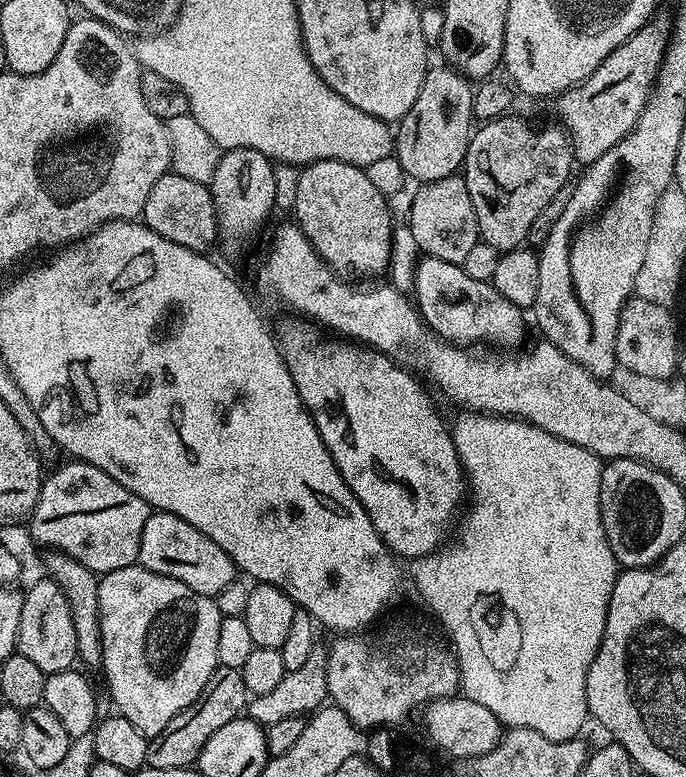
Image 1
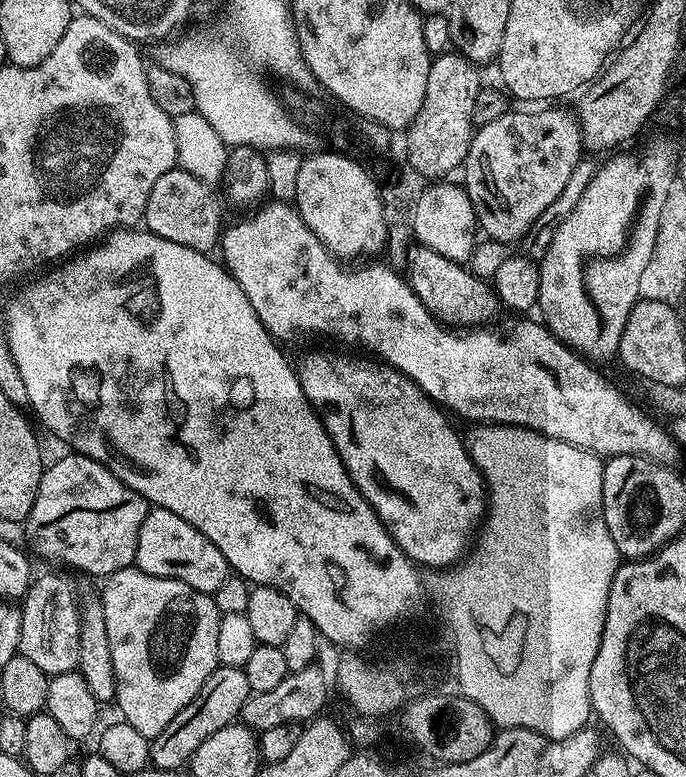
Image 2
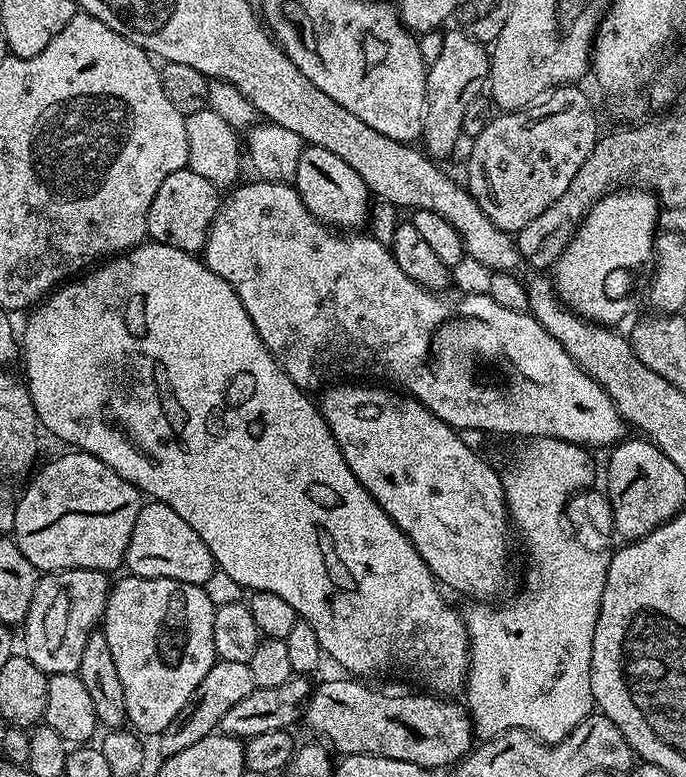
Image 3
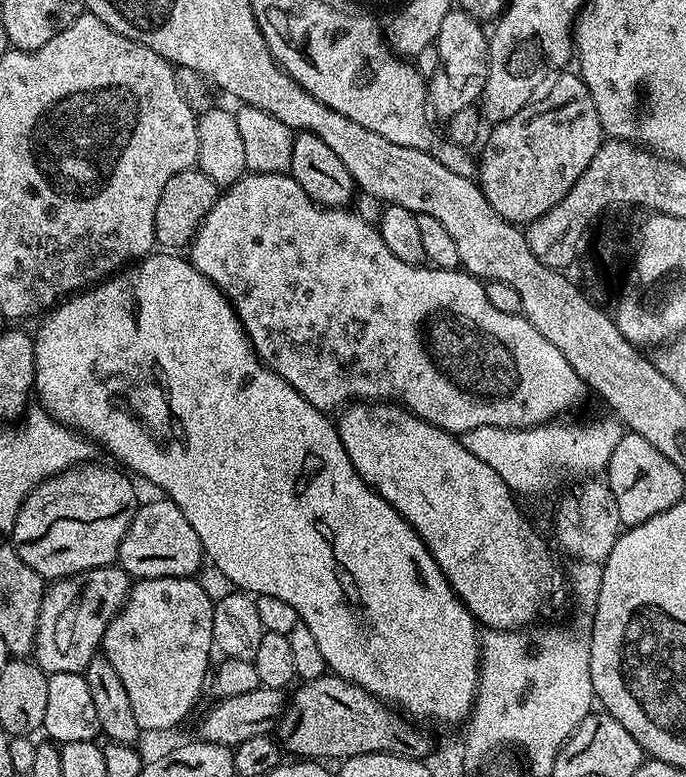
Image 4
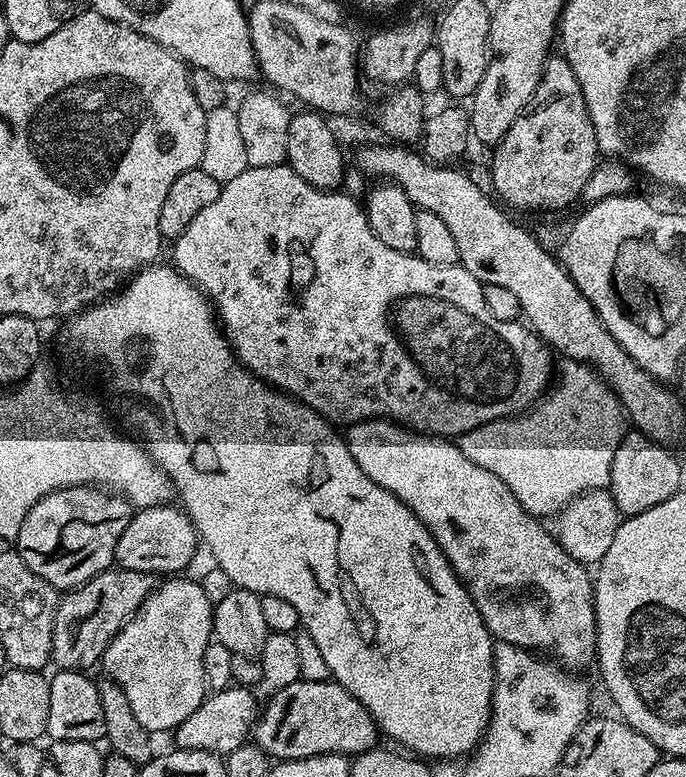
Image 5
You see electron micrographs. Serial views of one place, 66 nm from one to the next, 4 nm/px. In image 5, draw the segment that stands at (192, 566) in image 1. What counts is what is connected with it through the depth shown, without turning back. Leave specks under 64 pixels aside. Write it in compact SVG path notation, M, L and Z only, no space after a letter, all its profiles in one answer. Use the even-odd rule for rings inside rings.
M167 503L133 511L126 530L122 530L122 538L118 538L115 563L119 567L153 574L183 573L180 571L196 556L198 537L196 527L183 507L172 507L171 503Z

